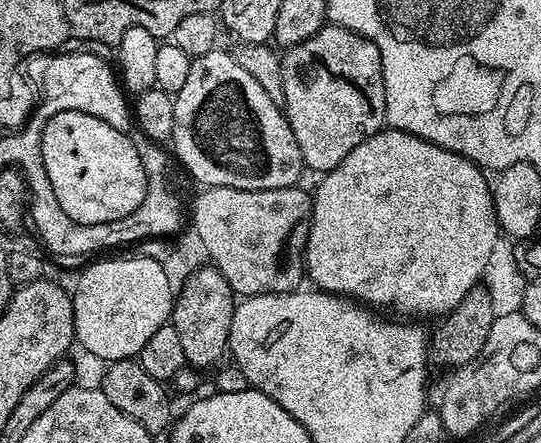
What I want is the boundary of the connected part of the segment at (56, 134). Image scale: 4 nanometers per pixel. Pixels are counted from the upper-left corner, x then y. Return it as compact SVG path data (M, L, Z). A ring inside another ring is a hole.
M68 111L50 117L42 133L42 161L44 175L50 177L54 197L58 197L58 205L66 209L66 217L70 217L70 221L78 221L82 225L118 221L126 217L126 213L134 213L134 209L142 205L142 197L146 197L146 173L142 169L142 157L138 157L138 149L134 149L134 141L130 141L127 131L114 129L106 120L90 113Z

